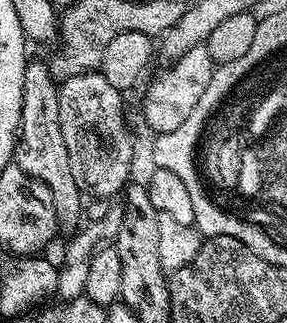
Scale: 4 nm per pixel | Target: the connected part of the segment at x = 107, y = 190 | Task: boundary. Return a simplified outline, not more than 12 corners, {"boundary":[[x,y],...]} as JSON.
{"boundary":[[100,71],[58,86],[60,131],[83,194],[131,180],[123,90]]}

